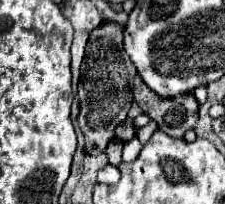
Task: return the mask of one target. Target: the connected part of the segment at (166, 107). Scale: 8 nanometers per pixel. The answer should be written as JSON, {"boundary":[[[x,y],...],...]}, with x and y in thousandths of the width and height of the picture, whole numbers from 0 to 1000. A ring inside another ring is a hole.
{"boundary":[[[609,368],[591,417],[591,475],[627,515],[636,554],[653,554],[680,593],[698,593],[707,632],[760,672],[804,681],[822,642],[858,632],[876,603],[884,505],[858,466],[787,466],[778,485],[707,485],[662,426],[644,426],[636,387]]]}

